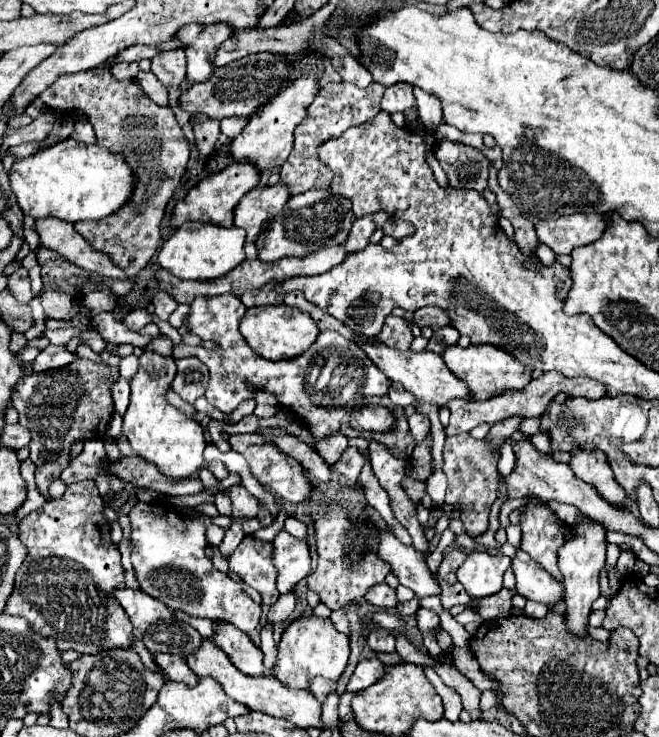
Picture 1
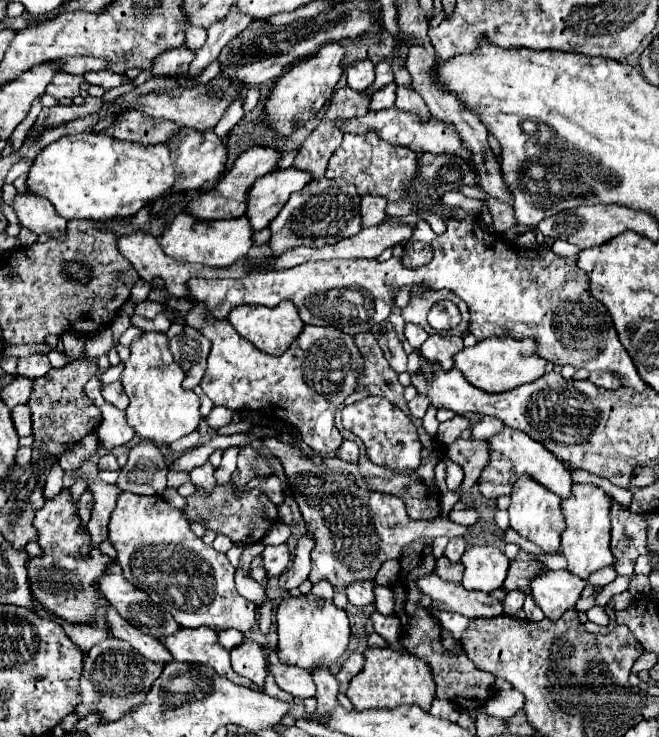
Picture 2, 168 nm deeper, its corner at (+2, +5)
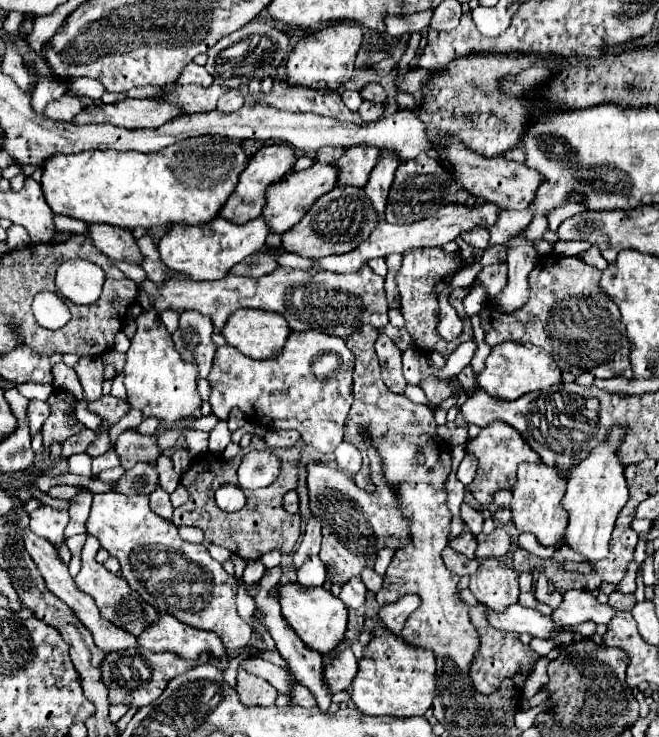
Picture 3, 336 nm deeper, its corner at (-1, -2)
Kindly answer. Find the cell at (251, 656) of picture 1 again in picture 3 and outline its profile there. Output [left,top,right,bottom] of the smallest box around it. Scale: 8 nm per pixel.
[236,667,278,707]

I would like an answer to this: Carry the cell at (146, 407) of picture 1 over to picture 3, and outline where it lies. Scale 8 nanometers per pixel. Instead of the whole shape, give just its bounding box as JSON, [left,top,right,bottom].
[124,311,200,425]

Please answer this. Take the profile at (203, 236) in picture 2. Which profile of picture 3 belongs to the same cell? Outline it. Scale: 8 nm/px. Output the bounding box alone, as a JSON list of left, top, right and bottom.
[158,217,268,281]

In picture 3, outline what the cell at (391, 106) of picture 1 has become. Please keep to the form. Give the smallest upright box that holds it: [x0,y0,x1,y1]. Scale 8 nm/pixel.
[358,101,386,123]

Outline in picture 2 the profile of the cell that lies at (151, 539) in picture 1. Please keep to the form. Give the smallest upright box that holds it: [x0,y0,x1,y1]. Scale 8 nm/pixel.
[109,492,257,632]

